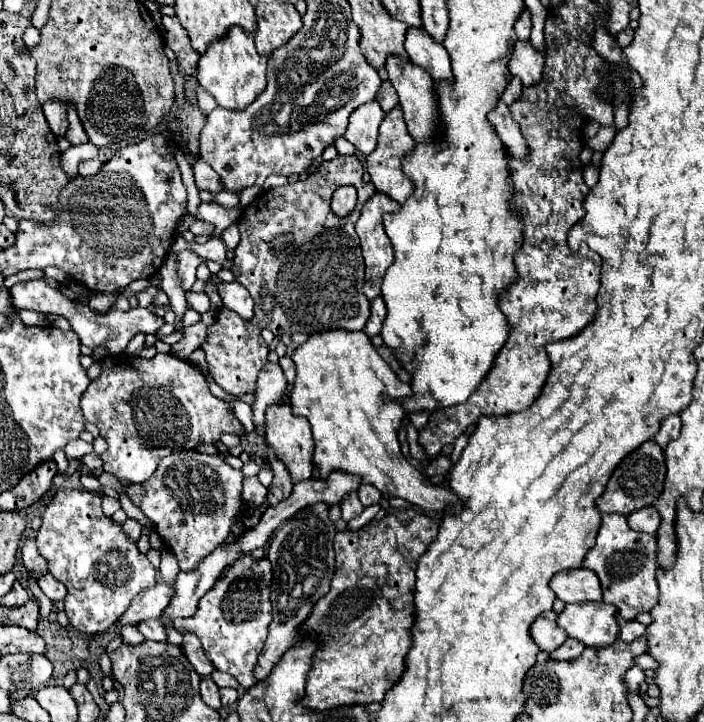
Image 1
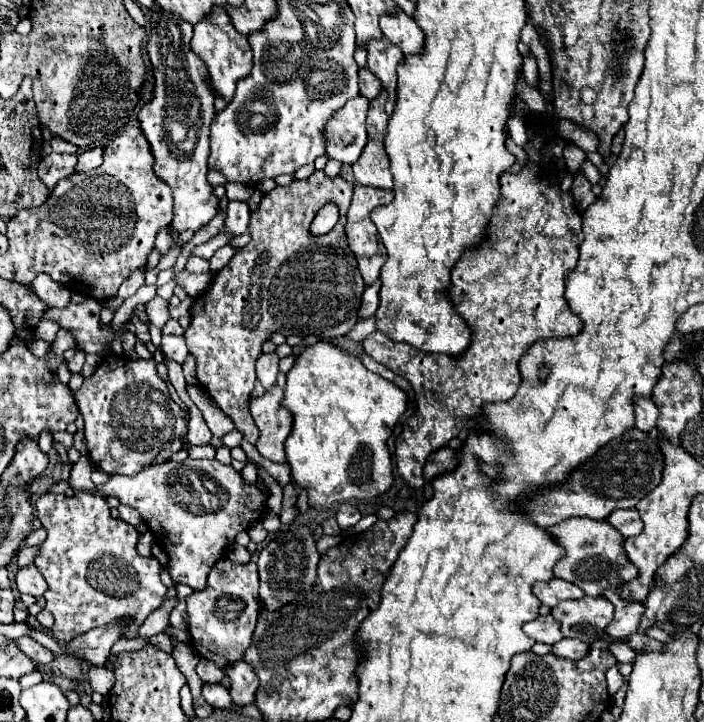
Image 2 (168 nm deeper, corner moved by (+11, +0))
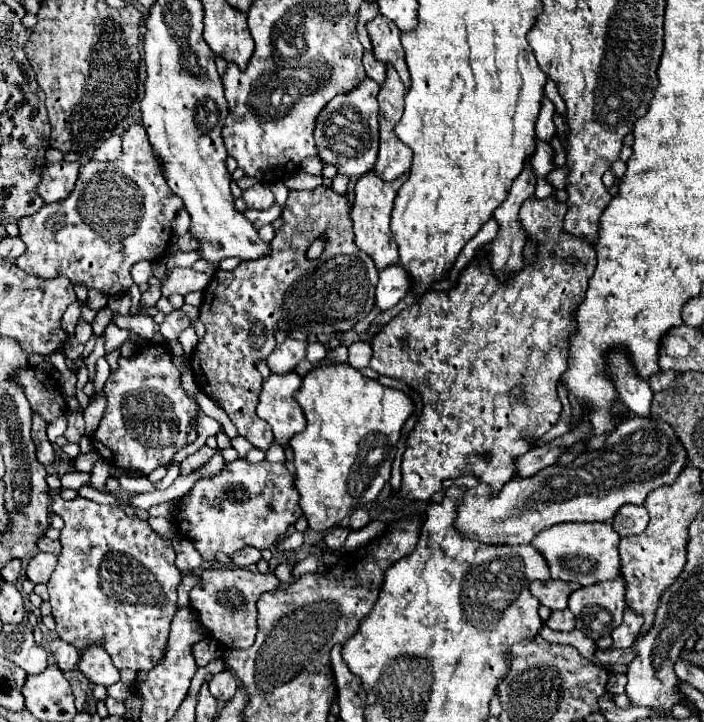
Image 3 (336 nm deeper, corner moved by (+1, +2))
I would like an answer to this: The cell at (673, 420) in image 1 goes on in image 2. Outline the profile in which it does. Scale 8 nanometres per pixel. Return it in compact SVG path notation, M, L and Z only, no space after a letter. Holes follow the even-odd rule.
M638 398L636 400L636 428L642 432L652 432L658 426L660 410L656 404L648 398Z

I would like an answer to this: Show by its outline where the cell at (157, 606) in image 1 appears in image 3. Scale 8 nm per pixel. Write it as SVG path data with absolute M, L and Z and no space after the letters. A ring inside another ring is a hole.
M90 648L90 652L82 652L82 660L78 664L78 670L98 686L112 686L120 680L118 668L114 668L110 656L102 652L100 648Z

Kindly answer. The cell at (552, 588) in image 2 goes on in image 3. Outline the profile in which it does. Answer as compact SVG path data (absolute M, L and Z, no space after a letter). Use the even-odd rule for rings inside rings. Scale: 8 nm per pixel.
M546 580L546 582L534 582L530 584L530 592L540 600L542 606L550 610L564 610L568 606L568 596L578 590L580 586L576 582L562 582L562 580Z

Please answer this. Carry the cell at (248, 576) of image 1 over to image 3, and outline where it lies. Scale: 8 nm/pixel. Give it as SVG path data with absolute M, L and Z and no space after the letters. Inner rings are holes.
M208 568L202 570L202 580L190 590L190 608L200 616L208 634L222 648L248 648L254 644L256 632L256 600L268 590L280 586L278 578L268 572L252 572L244 568Z

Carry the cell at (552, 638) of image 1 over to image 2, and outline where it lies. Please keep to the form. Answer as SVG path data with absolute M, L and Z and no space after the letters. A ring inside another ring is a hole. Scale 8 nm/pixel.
M538 616L536 620L526 622L524 632L526 632L526 636L530 636L532 640L542 642L542 644L554 644L560 638L564 638L560 632L560 624L552 616Z

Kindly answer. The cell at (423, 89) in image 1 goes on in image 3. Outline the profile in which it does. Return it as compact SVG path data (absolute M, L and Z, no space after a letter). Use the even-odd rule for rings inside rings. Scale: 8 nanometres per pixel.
M378 14L376 18L372 18L366 24L370 42L372 42L372 52L374 56L384 62L384 64L392 64L396 68L396 72L400 74L404 86L410 86L410 74L404 62L404 48L400 44L400 30L392 20L386 20L386 16Z

